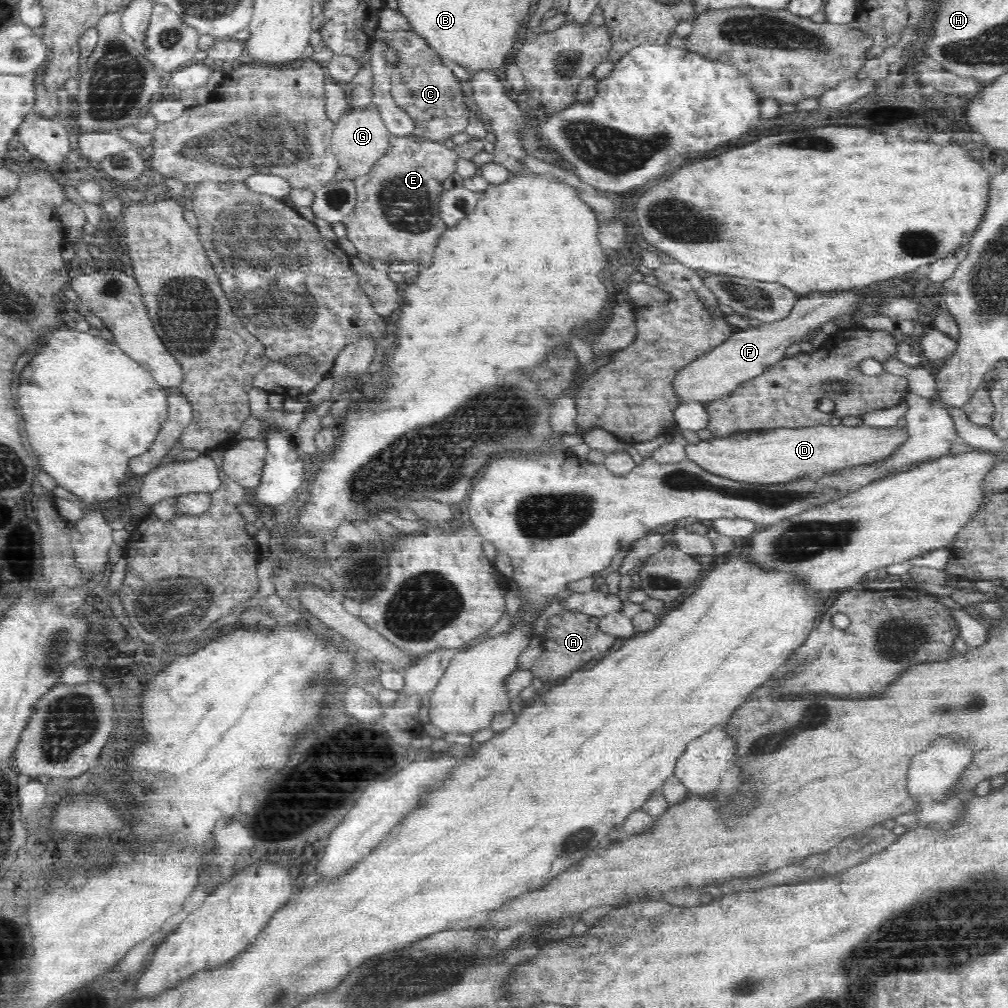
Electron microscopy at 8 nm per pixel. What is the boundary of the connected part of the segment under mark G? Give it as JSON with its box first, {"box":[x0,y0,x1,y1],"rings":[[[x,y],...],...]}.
{"box":[331,106,388,179],"rings":[[[370,106],[364,110],[350,109],[335,122],[331,132],[332,151],[337,156],[339,167],[347,174],[347,178],[355,179],[366,174],[388,149],[388,129],[378,113],[378,109]]]}

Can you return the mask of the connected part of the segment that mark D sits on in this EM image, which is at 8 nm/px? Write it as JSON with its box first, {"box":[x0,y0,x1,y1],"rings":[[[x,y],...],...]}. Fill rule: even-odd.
{"box":[686,424,912,484],"rings":[[[866,424],[777,427],[686,444],[686,452],[687,457],[696,460],[702,468],[733,480],[759,484],[798,484],[807,480],[810,484],[822,484],[825,480],[836,480],[850,471],[865,470],[866,467],[884,467],[908,442],[910,435],[912,433],[909,432],[908,426],[900,424],[888,428],[874,428]]]}

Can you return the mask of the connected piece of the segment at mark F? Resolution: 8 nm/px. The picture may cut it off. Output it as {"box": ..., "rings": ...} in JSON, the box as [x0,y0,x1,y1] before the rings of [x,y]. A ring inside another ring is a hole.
{"box":[674,290,862,403],"rings":[[[848,290],[836,293],[810,293],[809,295],[800,296],[786,318],[778,322],[763,323],[759,327],[750,326],[747,329],[733,332],[723,344],[720,344],[720,346],[714,348],[713,351],[708,352],[706,355],[700,356],[697,360],[694,360],[694,363],[688,364],[686,370],[678,376],[678,382],[674,386],[677,386],[684,401],[691,398],[692,400],[701,400],[706,403],[718,397],[726,396],[738,388],[743,381],[762,374],[768,365],[781,362],[785,358],[785,351],[790,345],[804,343],[805,339],[816,332],[822,323],[840,315],[853,313],[854,306],[862,301],[861,293],[861,290]]]}

